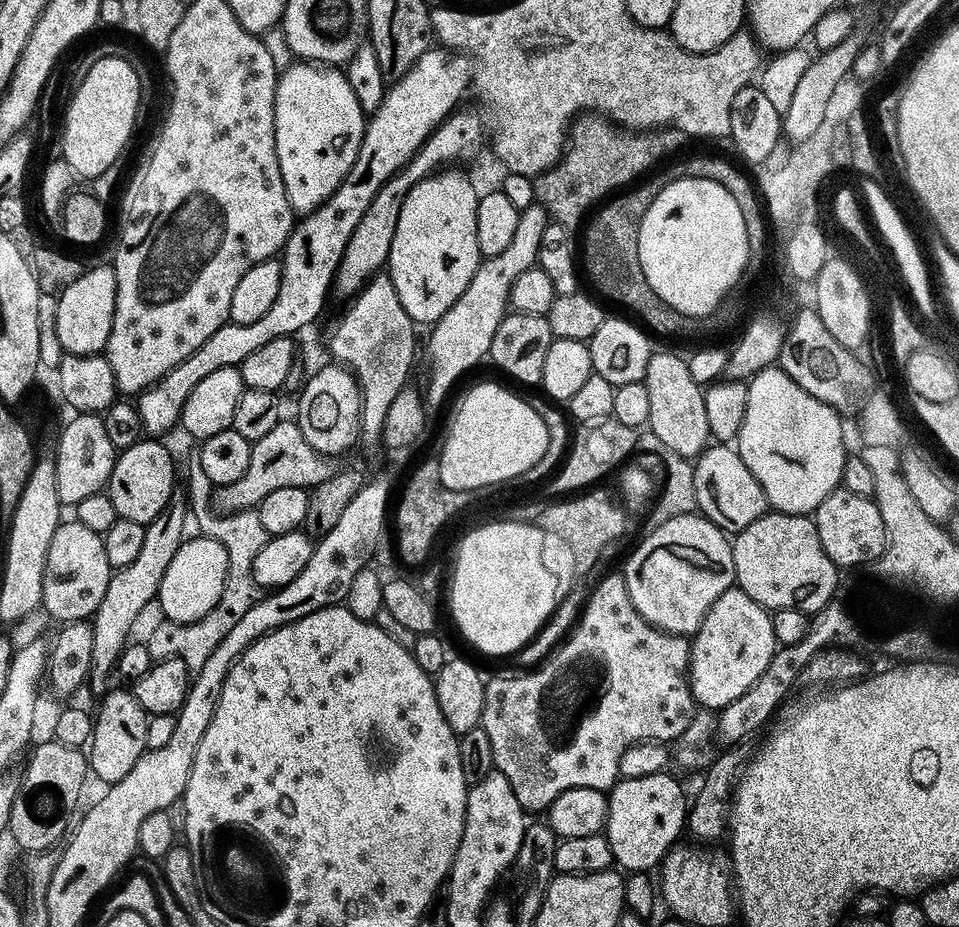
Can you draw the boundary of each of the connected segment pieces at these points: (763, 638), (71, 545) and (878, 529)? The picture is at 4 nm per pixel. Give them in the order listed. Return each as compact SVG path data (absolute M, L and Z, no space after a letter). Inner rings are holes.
M735 586L725 590L710 606L700 628L691 637L688 657L690 691L701 709L719 710L734 702L770 666L778 641L776 628L768 616L771 616L769 609Z
M61 522L54 530L54 538L50 538L50 550L46 554L40 599L43 611L56 622L88 620L95 616L113 571L110 562L106 562L106 546L101 533L86 530L86 526L75 522Z
M843 486L838 487L826 494L826 498L822 498L814 519L822 550L826 550L830 562L834 562L837 569L863 569L872 560L880 560L889 547L884 515L872 496L863 496L854 490L846 490Z

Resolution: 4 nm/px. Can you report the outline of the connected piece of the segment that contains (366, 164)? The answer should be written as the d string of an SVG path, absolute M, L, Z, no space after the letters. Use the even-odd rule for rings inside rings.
M432 46L422 54L422 58L418 58L418 62L414 62L414 66L401 80L395 81L385 91L382 102L376 107L375 112L367 117L364 125L364 137L360 143L358 154L354 158L354 166L350 166L346 178L340 183L338 190L334 190L332 197L325 204L321 204L315 212L309 212L303 218L295 221L293 230L288 235L287 242L284 243L278 298L274 298L274 306L270 306L270 310L266 310L266 314L262 318L258 318L258 322L223 324L221 328L214 330L214 334L210 334L210 338L206 338L206 342L202 342L202 346L198 346L198 350L194 350L194 354L190 354L190 358L178 362L178 366L174 366L174 370L167 372L157 384L151 384L149 388L145 388L135 397L134 405L140 416L141 429L149 437L163 437L163 432L168 432L172 427L180 424L180 415L186 406L186 398L190 398L190 390L194 390L194 386L198 386L198 382L202 382L202 378L206 378L206 374L214 374L214 370L219 368L239 366L246 358L250 358L250 354L254 354L254 350L266 346L266 342L274 342L274 338L283 336L295 337L295 332L310 327L323 314L324 303L328 300L328 292L330 296L330 289L333 287L340 259L346 250L346 242L350 238L350 234L354 234L354 226L358 226L358 221L362 219L366 206L370 206L370 202L374 202L374 194L378 194L380 187L391 176L401 172L412 161L416 151L430 139L433 130L457 111L459 104L456 103L463 98L464 91L472 88L473 71L474 61L471 56L465 56L462 52L453 52L451 48Z

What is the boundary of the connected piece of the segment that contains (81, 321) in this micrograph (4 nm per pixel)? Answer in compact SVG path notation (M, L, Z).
M89 267L78 278L78 282L70 282L64 291L59 293L56 304L56 340L64 347L65 353L73 356L94 356L103 353L108 347L110 330L114 322L116 309L116 270L115 267L91 268Z

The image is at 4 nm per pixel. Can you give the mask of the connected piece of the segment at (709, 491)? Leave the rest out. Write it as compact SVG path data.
M716 442L711 446L705 447L693 463L694 493L697 494L696 507L721 531L735 534L769 511L766 490L762 490L758 478L750 474L750 466L742 462L739 452L731 443Z

